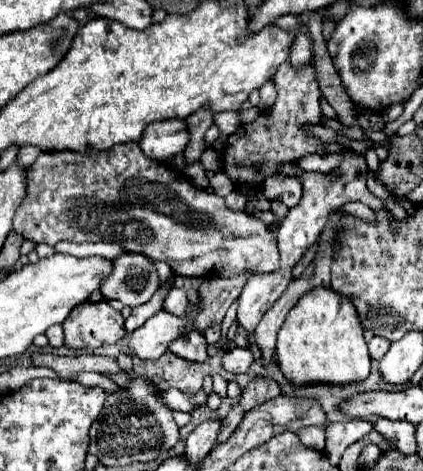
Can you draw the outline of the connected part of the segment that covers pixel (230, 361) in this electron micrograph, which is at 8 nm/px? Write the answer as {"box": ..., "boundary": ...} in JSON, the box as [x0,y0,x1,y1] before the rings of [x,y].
{"box":[221,347,253,373],"boundary":[[[233,347],[225,353],[225,357],[221,359],[221,365],[225,371],[229,373],[245,373],[249,369],[249,365],[253,363],[253,355],[249,349],[241,349],[241,347]]]}

